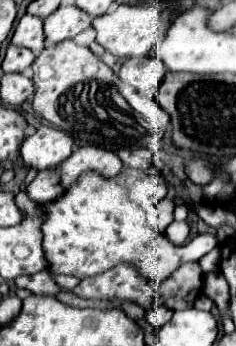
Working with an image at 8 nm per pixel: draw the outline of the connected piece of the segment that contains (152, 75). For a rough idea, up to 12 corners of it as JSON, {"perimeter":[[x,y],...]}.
{"perimeter":[[128,59],[120,79],[148,93],[164,79],[162,59]]}

